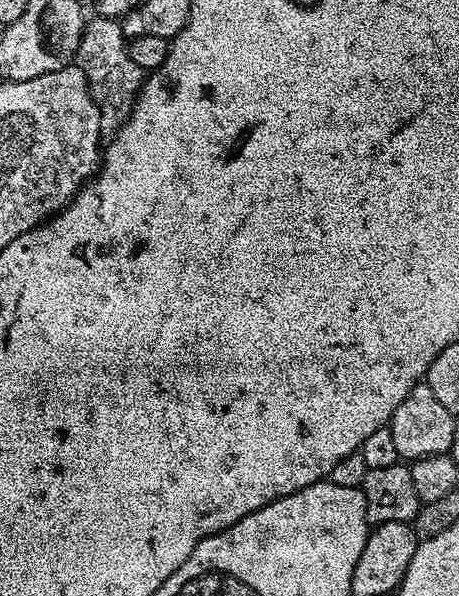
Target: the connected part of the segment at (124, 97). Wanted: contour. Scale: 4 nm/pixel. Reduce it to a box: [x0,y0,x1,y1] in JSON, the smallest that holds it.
[76,18,144,128]

